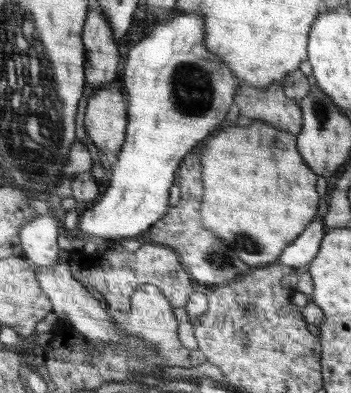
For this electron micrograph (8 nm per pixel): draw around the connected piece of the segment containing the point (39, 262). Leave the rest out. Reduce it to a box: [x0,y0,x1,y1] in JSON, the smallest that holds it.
[20,212,59,266]

